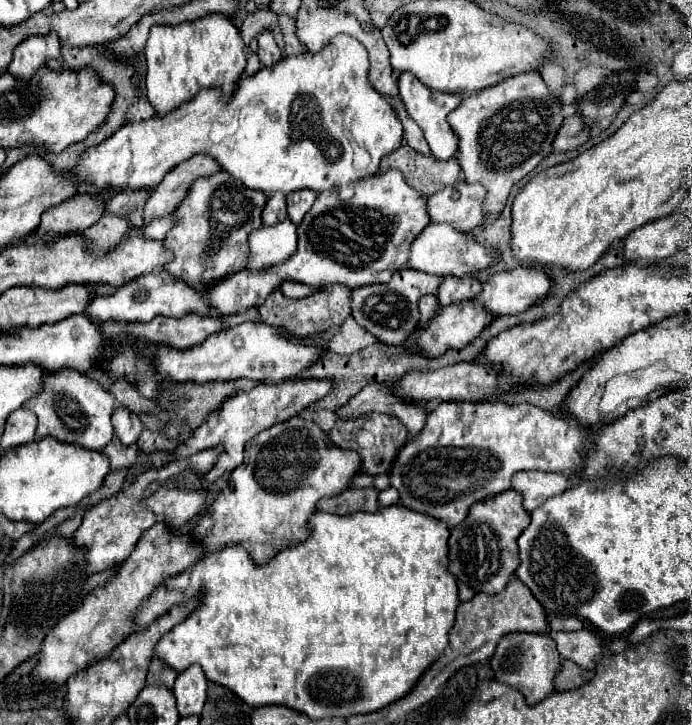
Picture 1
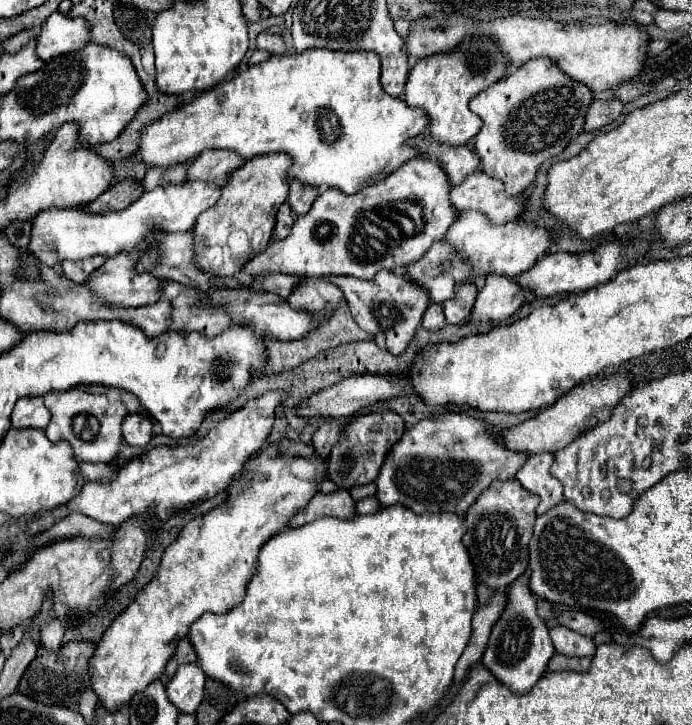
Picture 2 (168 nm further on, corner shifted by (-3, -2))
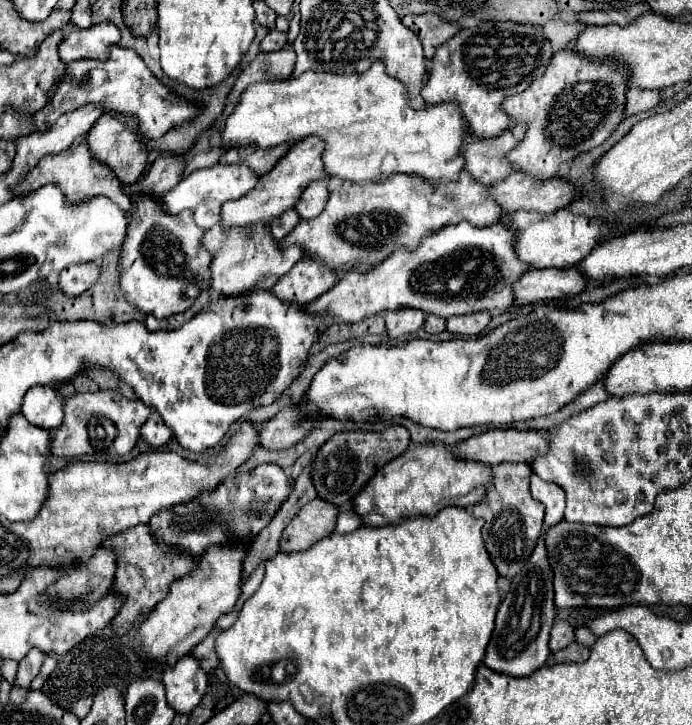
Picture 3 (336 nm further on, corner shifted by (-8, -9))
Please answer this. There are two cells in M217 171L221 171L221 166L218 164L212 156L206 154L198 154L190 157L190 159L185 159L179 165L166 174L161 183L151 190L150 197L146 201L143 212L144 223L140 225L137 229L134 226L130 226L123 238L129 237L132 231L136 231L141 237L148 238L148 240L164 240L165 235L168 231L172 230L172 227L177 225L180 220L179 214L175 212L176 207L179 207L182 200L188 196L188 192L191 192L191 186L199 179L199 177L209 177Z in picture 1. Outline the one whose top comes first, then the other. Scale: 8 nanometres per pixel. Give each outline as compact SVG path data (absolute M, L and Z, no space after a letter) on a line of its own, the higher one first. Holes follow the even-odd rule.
M198 154L185 159L151 190L144 206L143 219L151 220L153 217L175 212L176 207L191 192L191 186L196 179L209 177L217 171L221 171L221 166L212 156Z
M177 212L167 213L161 215L161 217L153 217L151 220L144 220L144 223L137 229L134 226L130 226L123 238L129 237L132 231L136 231L141 237L148 238L148 240L164 240L168 231L172 230L172 227L177 225L180 216Z

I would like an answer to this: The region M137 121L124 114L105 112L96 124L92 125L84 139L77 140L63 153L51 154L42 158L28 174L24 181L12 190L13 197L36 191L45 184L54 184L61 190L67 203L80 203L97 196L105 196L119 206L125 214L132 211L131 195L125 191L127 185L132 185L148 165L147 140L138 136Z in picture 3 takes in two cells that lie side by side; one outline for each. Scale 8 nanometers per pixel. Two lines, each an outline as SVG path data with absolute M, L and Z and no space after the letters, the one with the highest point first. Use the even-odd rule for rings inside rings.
M105 112L84 137L92 155L104 162L125 186L138 181L148 165L147 140L138 136L137 127L137 121L133 117Z
M84 139L77 140L70 148L63 150L63 153L51 154L49 157L42 158L28 174L24 175L24 181L12 190L13 197L36 191L37 188L45 186L45 184L57 186L64 198L67 199L67 203L80 203L97 196L105 196L127 215L130 215L133 208L132 196L128 194L128 191L125 191L125 184L104 162L100 162L92 155L88 143Z

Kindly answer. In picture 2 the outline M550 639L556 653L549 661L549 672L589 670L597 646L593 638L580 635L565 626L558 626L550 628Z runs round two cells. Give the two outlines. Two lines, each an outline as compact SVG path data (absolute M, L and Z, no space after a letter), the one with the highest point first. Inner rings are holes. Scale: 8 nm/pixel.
M565 626L550 628L550 639L556 653L569 658L593 658L596 644L593 638L580 635Z
M555 653L548 664L549 672L574 671L586 672L591 667L592 658L569 658Z

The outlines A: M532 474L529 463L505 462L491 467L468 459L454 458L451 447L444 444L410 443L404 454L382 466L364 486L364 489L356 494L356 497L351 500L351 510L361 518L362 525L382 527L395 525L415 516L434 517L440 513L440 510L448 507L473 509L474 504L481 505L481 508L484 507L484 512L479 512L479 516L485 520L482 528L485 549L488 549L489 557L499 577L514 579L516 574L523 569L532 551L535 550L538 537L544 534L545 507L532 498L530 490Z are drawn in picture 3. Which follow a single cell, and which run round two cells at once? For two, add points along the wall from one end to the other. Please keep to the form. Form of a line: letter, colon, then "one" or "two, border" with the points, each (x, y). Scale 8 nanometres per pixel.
A: two, border (491, 467), (491, 480), (484, 489), (484, 498), (481, 504)

